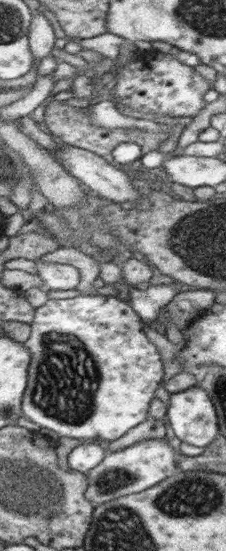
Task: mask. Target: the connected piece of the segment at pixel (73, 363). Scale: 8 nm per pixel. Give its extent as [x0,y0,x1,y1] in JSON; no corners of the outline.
[23,293,164,442]

